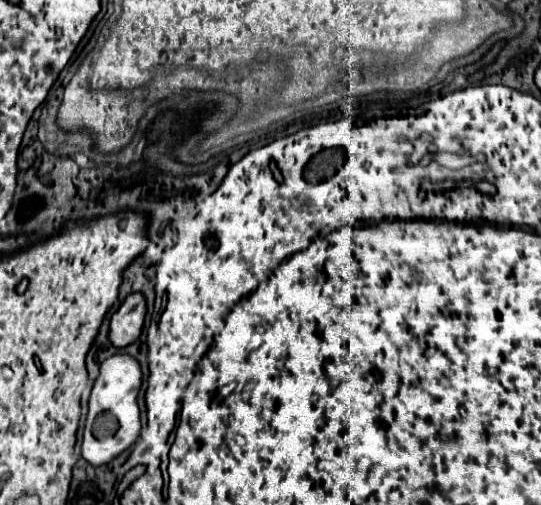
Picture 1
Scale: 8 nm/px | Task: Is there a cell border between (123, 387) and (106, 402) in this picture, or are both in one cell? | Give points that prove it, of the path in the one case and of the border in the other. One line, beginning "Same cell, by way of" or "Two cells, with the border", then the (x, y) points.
Same cell, by way of (113, 392)

